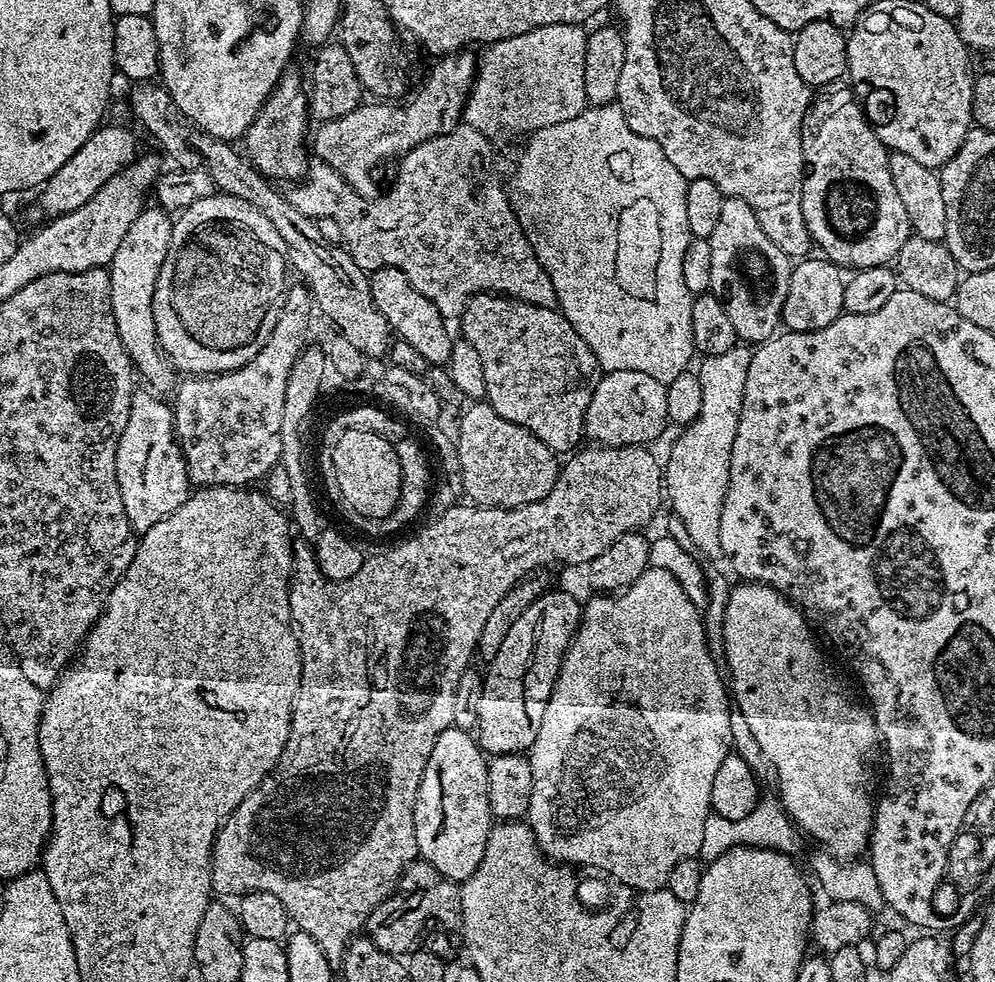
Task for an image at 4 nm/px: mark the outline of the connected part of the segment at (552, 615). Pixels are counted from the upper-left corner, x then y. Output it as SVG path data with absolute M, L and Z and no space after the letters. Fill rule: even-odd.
M549 590L543 592L539 598L530 606L526 606L526 610L518 618L518 622L514 622L514 626L510 626L510 630L506 630L506 638L502 638L502 646L498 650L498 654L494 654L494 662L486 665L486 671L483 673L484 685L482 686L482 699L478 702L478 743L485 753L492 756L514 756L517 754L527 753L531 748L534 738L538 738L538 730L542 726L542 718L546 715L546 702L550 702L550 694L554 690L554 682L560 673L560 667L564 661L564 652L568 645L572 643L572 637L576 635L576 628L580 625L580 614L582 611L581 601L576 601L568 592L555 592Z

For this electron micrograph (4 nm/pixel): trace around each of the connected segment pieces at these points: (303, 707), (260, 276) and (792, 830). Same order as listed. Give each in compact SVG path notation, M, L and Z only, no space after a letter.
M639 444L617 448L588 447L592 448L581 447L563 461L550 494L546 494L546 498L542 498L538 503L517 508L482 508L471 502L456 503L444 514L435 517L430 522L433 524L426 525L417 536L412 536L409 540L386 549L385 552L376 552L373 556L371 553L362 562L358 574L350 578L326 578L326 574L322 574L316 564L313 545L300 538L293 539L292 577L288 583L288 597L292 628L296 631L302 662L300 694L292 707L290 734L280 755L280 761L276 763L276 769L232 811L228 821L218 830L216 841L212 844L212 891L217 897L239 898L254 890L266 890L266 894L275 894L282 901L282 906L286 906L289 921L299 931L310 934L310 938L314 938L318 946L322 946L322 954L326 954L329 964L336 966L343 961L349 944L357 939L359 932L356 931L359 928L361 931L367 925L373 910L397 888L401 874L417 859L414 802L418 798L418 786L422 782L430 750L434 750L434 742L438 742L438 734L453 727L454 694L458 690L458 678L462 678L462 674L469 667L468 659L473 659L478 634L482 634L482 626L486 626L490 610L494 610L494 606L498 606L498 602L502 602L502 598L506 598L510 589L525 576L548 570L544 568L550 567L551 564L586 566L591 560L598 558L602 550L607 550L614 538L622 538L622 534L647 529L647 524L655 518L656 511L660 508L660 500L662 504L662 497L666 492L662 464L661 461L656 461L651 447Z
M213 194L194 202L175 217L170 238L170 250L154 286L152 310L160 351L180 374L206 376L214 372L229 372L241 368L262 348L274 322L286 291L286 257L278 230L270 226L250 202L242 198Z
M770 788L765 789L760 800L756 803L754 810L750 810L745 818L727 820L721 816L710 814L706 818L706 830L702 830L702 846L700 856L705 861L716 860L726 850L739 847L770 848L779 852L784 852L787 856L795 857L796 851L800 848L802 833L799 828L785 814L781 806L779 793Z

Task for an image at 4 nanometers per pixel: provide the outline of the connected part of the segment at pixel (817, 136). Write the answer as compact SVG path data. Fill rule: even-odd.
M832 86L827 90L821 91L808 106L808 113L804 115L802 122L802 150L804 151L804 162L806 171L804 173L804 185L802 186L802 216L806 218L808 232L812 236L812 243L818 249L821 248L823 255L831 260L833 264L844 270L855 270L857 268L869 268L879 264L887 265L895 261L898 250L907 242L910 229L906 218L906 206L898 198L898 190L894 190L894 178L890 178L890 166L888 165L889 149L874 134L871 124L864 117L864 110L860 107L855 92L851 87Z

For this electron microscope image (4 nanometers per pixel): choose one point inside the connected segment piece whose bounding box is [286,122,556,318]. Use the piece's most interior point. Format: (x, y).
(447, 223)

